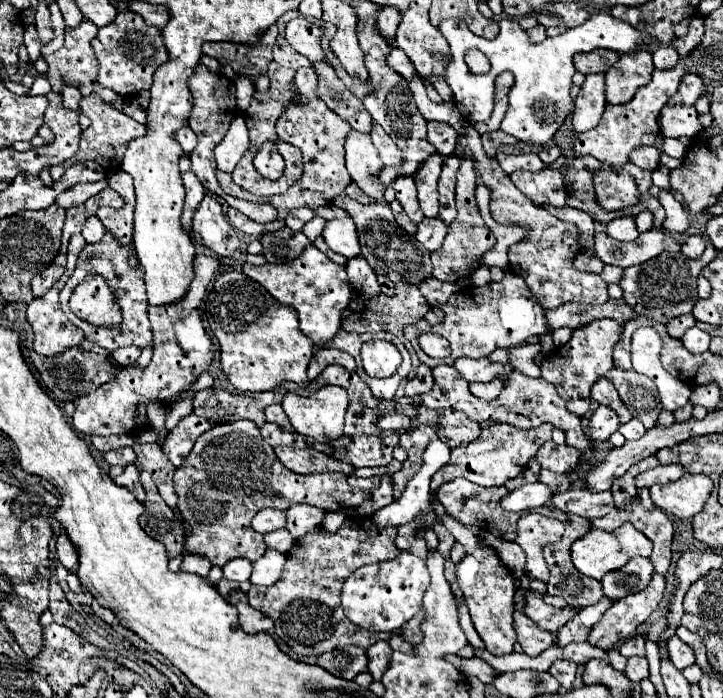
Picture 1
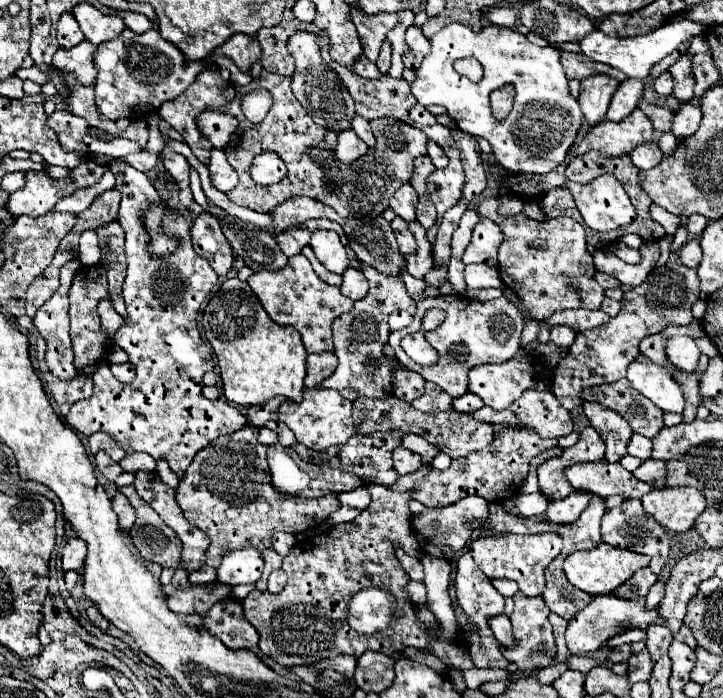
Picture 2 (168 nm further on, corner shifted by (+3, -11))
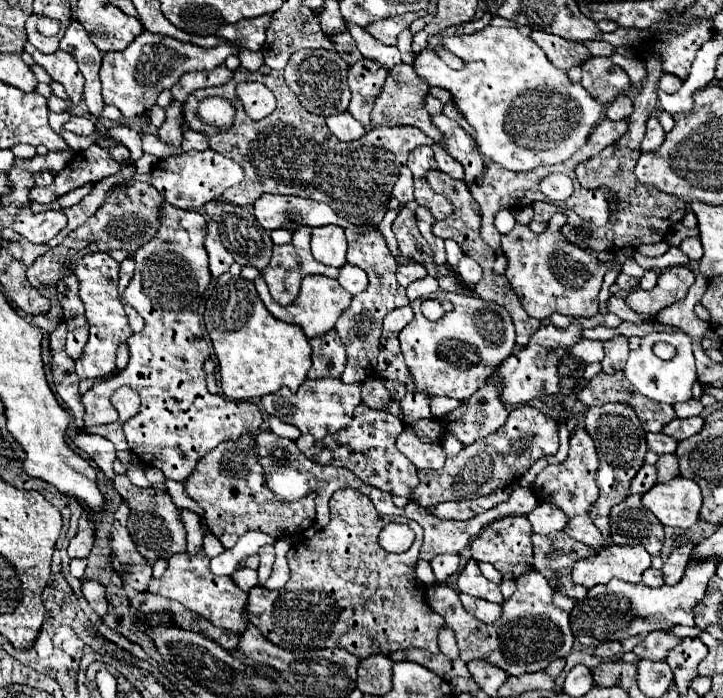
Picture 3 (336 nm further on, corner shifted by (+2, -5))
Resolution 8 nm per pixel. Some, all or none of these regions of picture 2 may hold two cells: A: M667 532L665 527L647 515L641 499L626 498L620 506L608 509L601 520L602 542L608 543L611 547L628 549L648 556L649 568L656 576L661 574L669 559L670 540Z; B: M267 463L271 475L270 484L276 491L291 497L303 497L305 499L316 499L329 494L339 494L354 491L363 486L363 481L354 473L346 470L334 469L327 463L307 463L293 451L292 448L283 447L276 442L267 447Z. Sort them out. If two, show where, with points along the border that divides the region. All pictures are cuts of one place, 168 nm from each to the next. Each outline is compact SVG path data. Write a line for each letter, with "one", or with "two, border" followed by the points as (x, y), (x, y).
A: one
B: one

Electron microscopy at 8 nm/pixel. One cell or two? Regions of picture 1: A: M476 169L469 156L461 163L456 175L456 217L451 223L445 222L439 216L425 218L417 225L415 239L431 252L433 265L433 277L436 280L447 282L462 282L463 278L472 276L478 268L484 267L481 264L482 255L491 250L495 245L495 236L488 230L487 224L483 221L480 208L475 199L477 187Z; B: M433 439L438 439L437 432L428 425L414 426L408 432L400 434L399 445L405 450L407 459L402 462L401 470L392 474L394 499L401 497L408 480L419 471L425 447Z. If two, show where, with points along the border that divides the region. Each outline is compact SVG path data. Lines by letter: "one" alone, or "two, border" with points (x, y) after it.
A: two, border (449, 223), (442, 243), (431, 253)
B: one

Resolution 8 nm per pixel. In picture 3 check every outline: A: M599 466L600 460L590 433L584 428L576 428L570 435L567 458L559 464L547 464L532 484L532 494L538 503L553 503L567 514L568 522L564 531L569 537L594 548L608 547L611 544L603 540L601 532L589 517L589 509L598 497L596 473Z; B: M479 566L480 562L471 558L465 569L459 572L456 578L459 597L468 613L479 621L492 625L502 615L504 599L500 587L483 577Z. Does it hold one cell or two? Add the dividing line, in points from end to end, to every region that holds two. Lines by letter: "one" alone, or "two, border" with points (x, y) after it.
A: one
B: two, border (460, 593), (481, 598), (501, 604)

